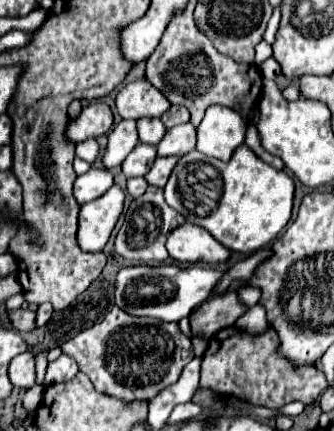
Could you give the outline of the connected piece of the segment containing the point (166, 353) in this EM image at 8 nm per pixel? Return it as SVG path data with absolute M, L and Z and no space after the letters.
M113 307L101 323L95 323L67 341L63 351L79 363L79 369L91 379L97 391L127 403L157 397L159 391L179 379L183 367L195 357L191 339L181 333L177 323L131 317L119 307Z

